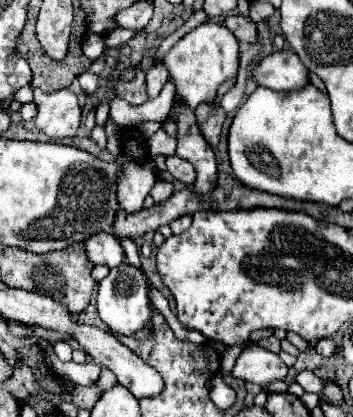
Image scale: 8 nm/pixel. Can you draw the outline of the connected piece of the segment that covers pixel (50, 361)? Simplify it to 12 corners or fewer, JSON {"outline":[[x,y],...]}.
{"outline":[[52,345],[42,349],[44,361],[76,385],[94,385],[100,365],[62,363]]}

